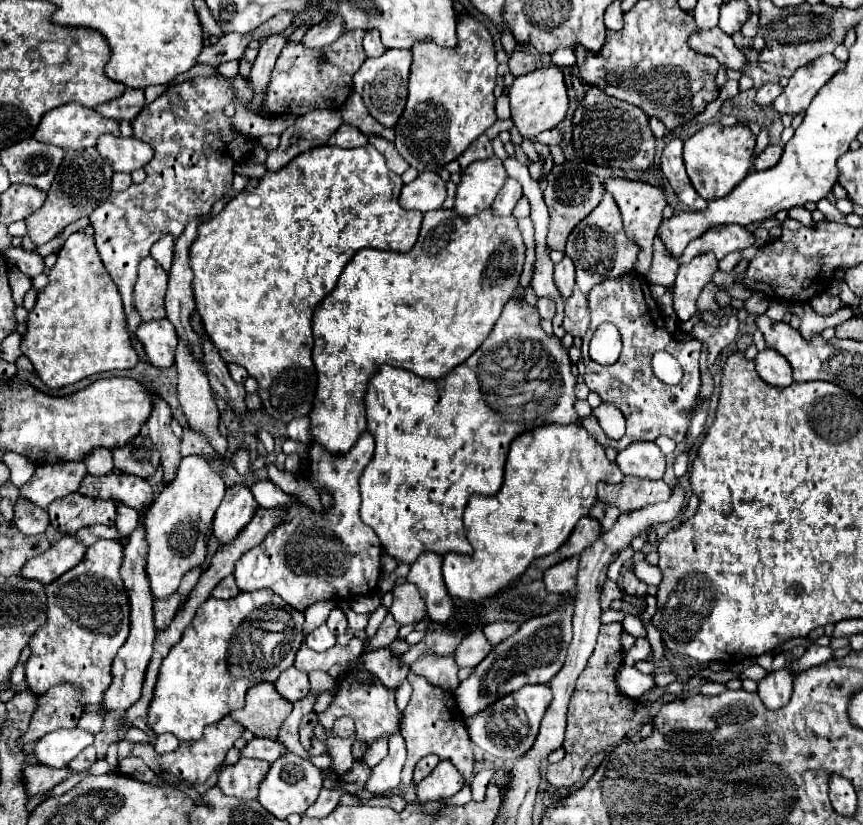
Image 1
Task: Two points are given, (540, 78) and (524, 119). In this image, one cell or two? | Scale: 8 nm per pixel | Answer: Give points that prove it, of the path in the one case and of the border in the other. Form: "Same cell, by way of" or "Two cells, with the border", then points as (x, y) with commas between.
Same cell, by way of (526, 90), (527, 107)

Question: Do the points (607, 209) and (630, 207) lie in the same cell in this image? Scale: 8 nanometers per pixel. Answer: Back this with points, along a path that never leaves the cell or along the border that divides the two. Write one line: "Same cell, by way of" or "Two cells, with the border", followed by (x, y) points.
Two cells, with the border (606, 192), (609, 192), (615, 198), (619, 206), (625, 233), (629, 236), (629, 239), (632, 239), (637, 245), (641, 246)

